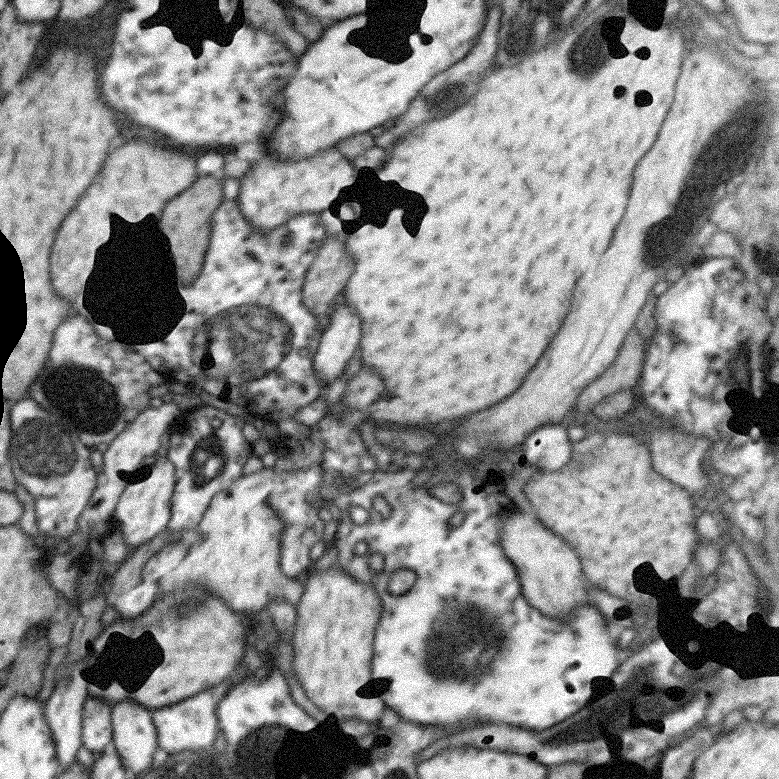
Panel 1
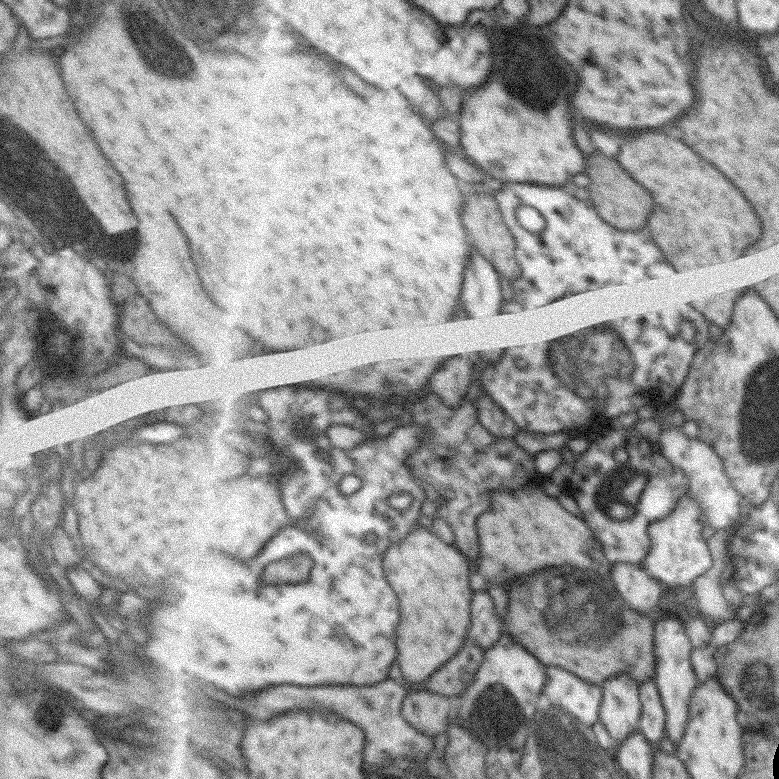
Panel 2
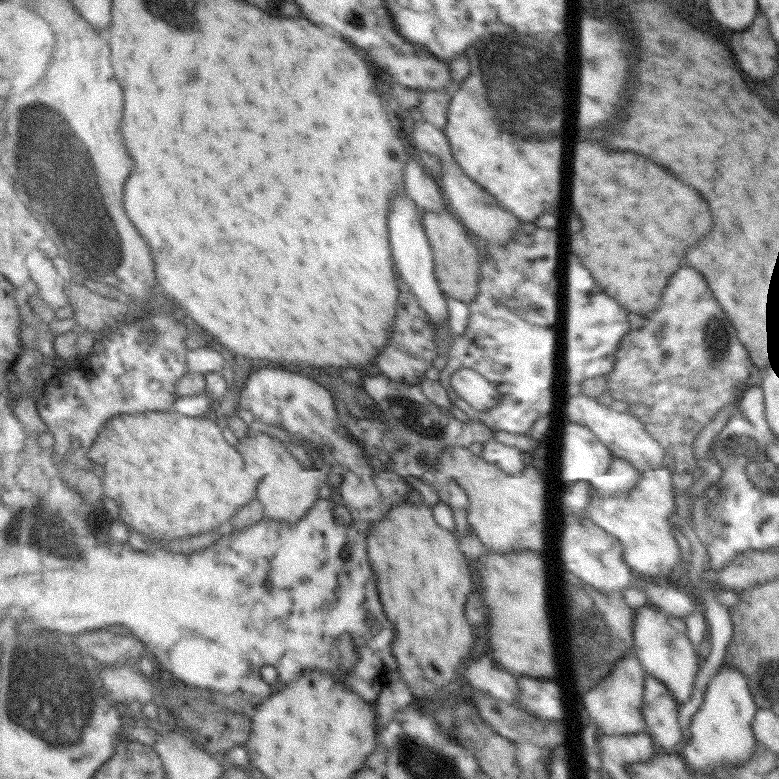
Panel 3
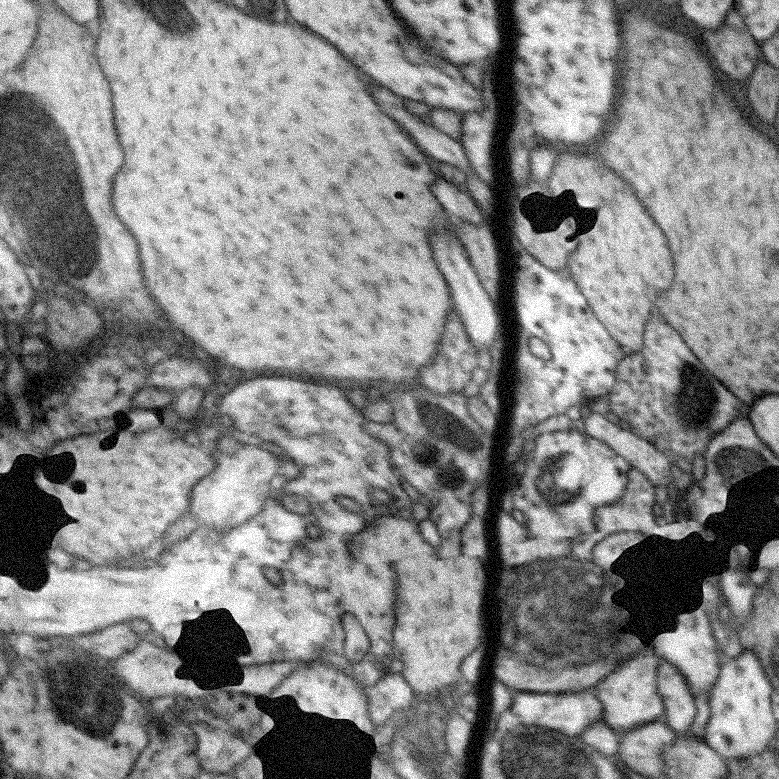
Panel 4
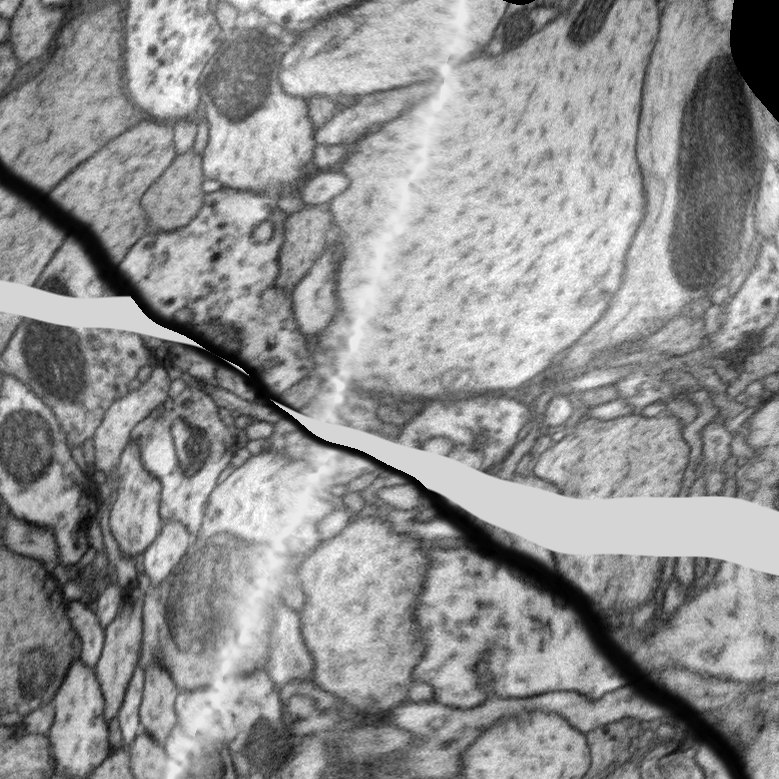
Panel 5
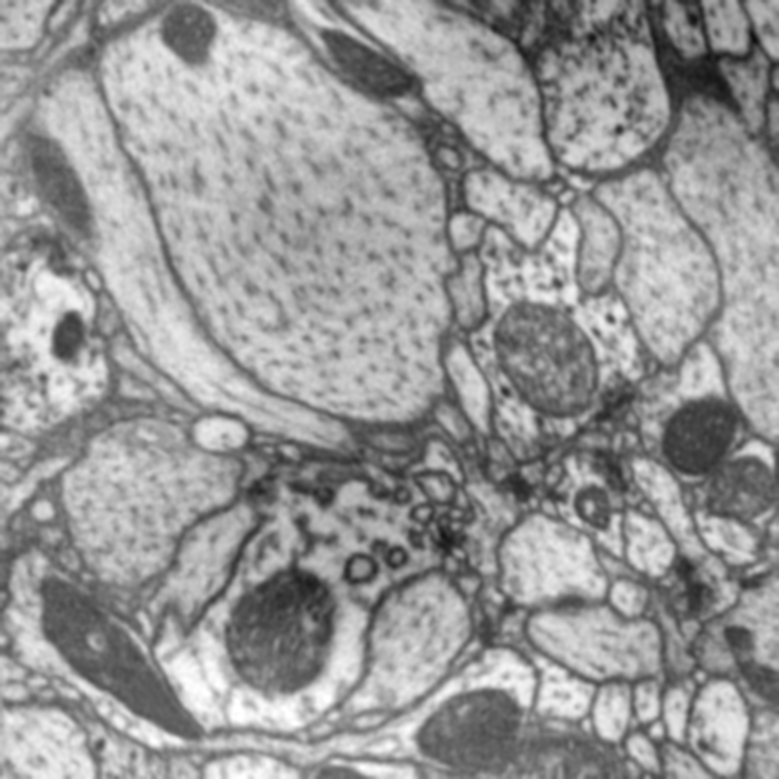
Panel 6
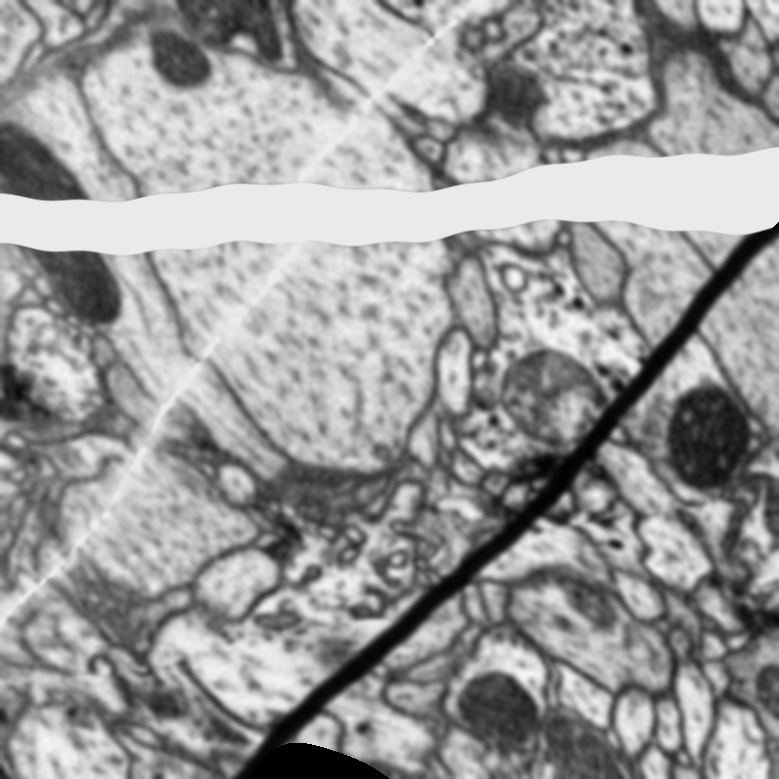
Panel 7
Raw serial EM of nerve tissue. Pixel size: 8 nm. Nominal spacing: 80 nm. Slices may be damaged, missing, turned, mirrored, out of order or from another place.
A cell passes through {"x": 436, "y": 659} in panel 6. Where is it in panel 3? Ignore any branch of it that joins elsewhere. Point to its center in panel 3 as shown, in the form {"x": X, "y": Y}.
{"x": 422, "y": 574}

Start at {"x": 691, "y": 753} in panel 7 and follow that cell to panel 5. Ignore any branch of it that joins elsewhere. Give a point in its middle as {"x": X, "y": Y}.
{"x": 124, "y": 640}

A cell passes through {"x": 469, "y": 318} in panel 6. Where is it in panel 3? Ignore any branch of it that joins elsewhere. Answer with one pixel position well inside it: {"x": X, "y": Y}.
{"x": 459, "y": 268}

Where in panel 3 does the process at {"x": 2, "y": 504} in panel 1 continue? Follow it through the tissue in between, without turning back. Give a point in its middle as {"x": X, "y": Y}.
{"x": 753, "y": 568}

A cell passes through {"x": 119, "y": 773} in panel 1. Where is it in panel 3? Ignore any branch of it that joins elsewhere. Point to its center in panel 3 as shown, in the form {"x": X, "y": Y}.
{"x": 619, "y": 751}

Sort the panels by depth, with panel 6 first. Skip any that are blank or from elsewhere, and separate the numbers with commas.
6, 1, 7, 2, 5, 4, 3

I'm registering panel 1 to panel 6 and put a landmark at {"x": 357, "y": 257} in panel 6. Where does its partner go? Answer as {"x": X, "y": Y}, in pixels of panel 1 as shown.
{"x": 447, "y": 244}

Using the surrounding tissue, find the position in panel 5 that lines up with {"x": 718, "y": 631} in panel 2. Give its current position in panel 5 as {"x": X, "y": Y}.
{"x": 85, "y": 614}

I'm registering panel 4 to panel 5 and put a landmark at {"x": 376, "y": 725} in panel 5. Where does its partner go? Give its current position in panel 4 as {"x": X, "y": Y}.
{"x": 416, "y": 707}

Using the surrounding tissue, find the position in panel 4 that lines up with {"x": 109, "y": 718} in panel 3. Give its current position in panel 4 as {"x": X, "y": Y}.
{"x": 142, "y": 707}

